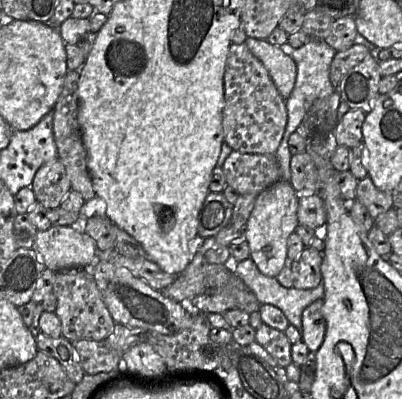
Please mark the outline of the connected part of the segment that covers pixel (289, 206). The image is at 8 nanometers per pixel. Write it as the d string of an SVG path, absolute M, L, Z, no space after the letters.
M279 181L263 190L256 198L253 211L244 230L244 239L250 248L250 259L259 271L269 277L276 277L287 260L287 241L299 226L297 210L300 194L290 181Z

